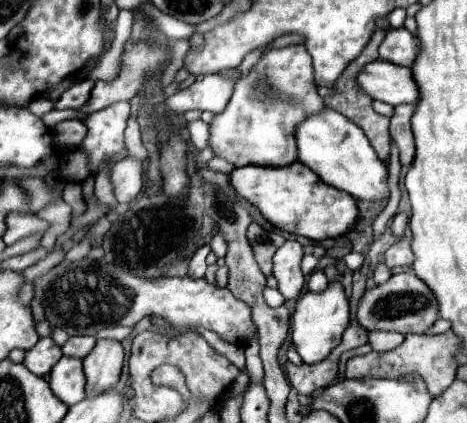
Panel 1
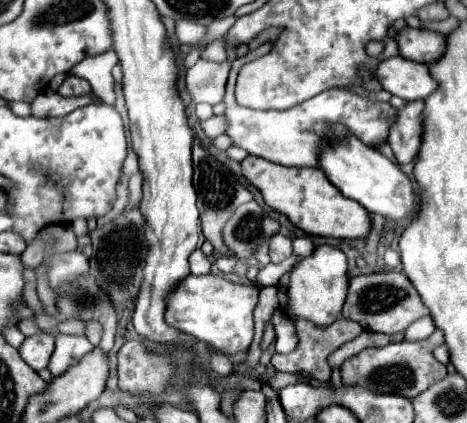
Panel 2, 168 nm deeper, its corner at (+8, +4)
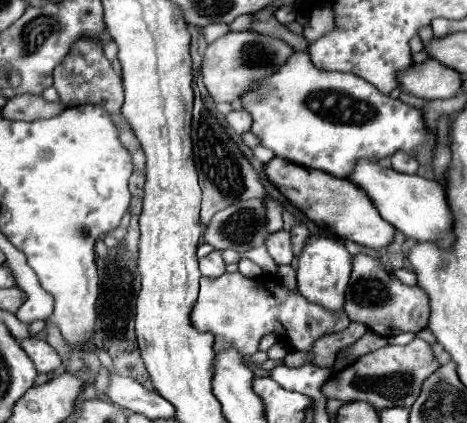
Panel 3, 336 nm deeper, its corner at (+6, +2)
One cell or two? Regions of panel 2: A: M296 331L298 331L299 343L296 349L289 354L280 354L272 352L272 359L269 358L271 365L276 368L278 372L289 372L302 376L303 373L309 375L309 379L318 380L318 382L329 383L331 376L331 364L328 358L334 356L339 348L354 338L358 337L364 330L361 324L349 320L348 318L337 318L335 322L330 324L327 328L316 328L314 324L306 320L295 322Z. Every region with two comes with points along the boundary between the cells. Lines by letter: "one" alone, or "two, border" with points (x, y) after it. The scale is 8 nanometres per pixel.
A: one

